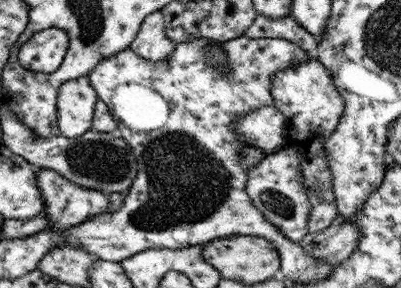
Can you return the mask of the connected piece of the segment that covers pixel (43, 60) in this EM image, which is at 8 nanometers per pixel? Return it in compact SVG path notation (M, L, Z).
M51 27L29 34L29 40L21 46L19 64L32 72L55 73L69 50L69 33L65 29Z

